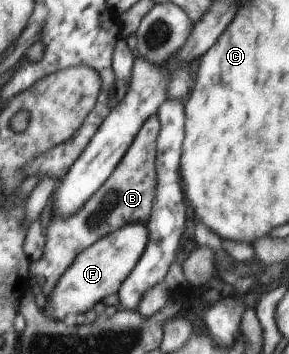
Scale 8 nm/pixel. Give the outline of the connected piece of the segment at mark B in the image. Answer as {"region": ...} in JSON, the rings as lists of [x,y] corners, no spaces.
{"region":[[[158,114],[148,118],[136,136],[134,143],[114,168],[111,176],[98,188],[98,191],[70,217],[50,217],[45,231],[44,257],[32,263],[32,271],[42,271],[45,283],[40,299],[48,299],[64,277],[65,271],[78,256],[92,247],[109,233],[117,232],[129,224],[148,224],[157,203],[159,190],[157,174],[157,141],[161,135],[161,118]]]}

